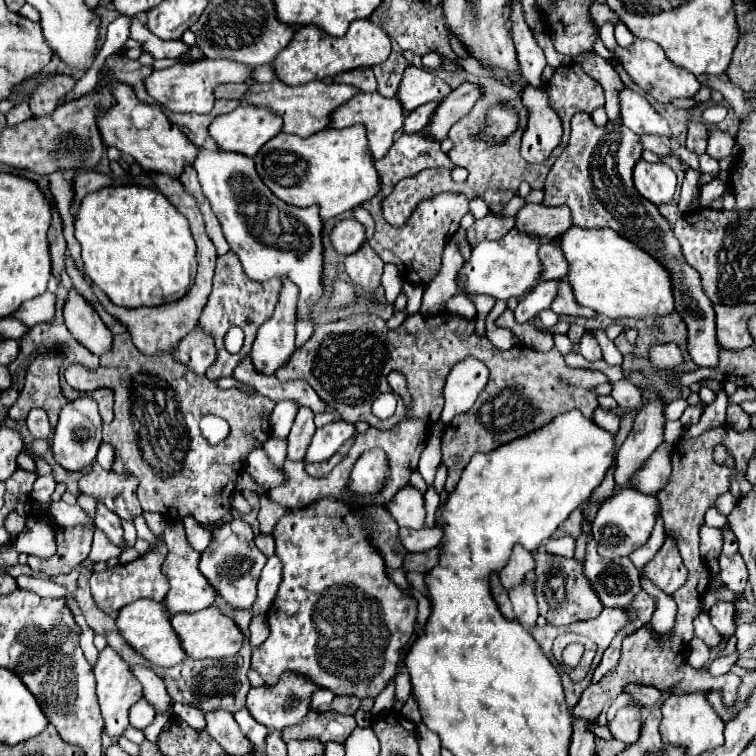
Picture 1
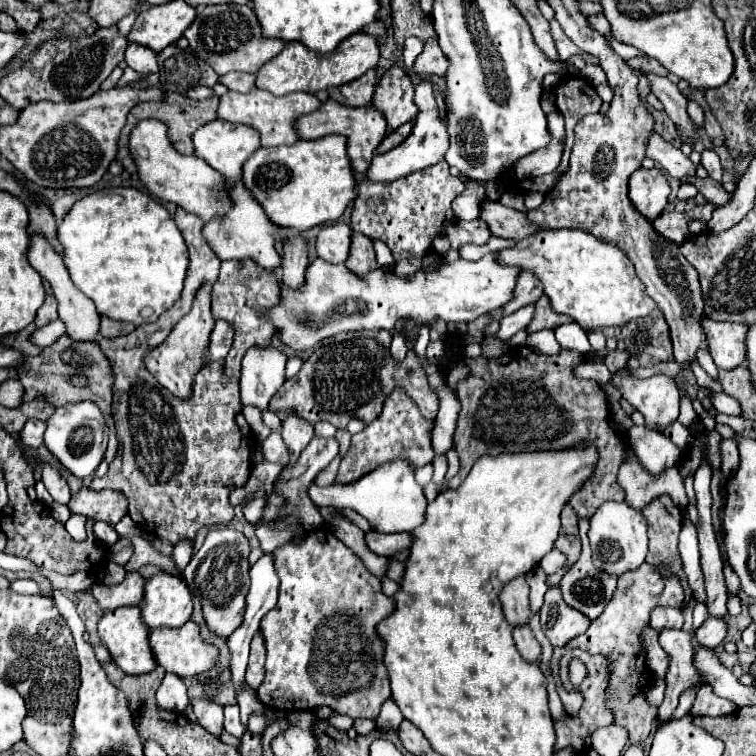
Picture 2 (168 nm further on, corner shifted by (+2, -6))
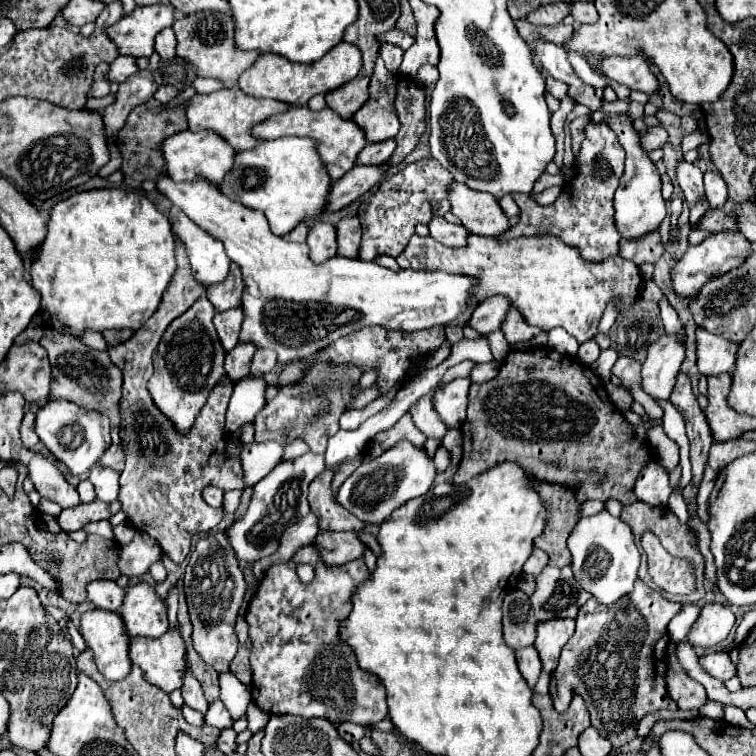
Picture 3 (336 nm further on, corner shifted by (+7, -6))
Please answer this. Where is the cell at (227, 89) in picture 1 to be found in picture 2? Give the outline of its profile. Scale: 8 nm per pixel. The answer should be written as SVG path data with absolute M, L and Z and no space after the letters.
M192 87L186 91L186 95L194 101L202 101L202 99L210 99L214 95L214 89L212 87Z

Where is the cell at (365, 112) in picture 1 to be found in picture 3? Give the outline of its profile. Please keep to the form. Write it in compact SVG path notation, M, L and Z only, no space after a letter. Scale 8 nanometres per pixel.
M291 107L289 111L281 115L273 115L261 123L257 123L251 131L255 139L277 139L285 135L295 135L295 137L309 137L317 143L317 153L321 155L321 161L325 163L325 169L329 171L331 179L337 181L341 179L353 165L359 155L359 151L367 145L365 133L351 121L351 119L341 119L333 109L325 107L321 111L311 111L309 107Z

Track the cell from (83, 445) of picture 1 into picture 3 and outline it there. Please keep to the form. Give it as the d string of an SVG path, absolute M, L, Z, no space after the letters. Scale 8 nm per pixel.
M49 399L47 403L41 405L37 411L37 421L35 421L35 431L39 439L45 443L45 447L69 467L73 475L81 475L89 471L91 465L99 461L99 457L105 453L105 449L111 445L109 437L109 419L103 417L97 411L83 409L71 401L65 399Z

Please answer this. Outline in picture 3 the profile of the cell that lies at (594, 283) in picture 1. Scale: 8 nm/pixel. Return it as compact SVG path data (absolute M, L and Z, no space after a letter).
M471 233L467 245L461 249L449 249L431 237L413 235L407 249L397 257L397 263L401 269L445 271L475 277L479 283L473 289L471 305L477 305L493 295L505 295L509 297L511 307L521 311L529 325L551 331L557 323L555 317L559 317L559 325L579 343L595 337L601 315L611 299L621 297L623 303L633 305L641 293L641 273L635 263L621 257L589 263L579 255L575 247L565 245L553 235L519 237L505 241Z

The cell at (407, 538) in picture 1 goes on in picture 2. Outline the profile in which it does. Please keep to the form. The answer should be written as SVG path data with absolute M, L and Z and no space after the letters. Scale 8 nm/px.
M368 531L366 533L366 543L370 551L384 555L384 557L394 557L398 551L410 549L410 533L380 533L380 531Z

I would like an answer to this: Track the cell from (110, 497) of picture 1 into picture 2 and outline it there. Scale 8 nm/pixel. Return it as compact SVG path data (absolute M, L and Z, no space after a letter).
M82 487L68 503L70 513L80 513L112 525L126 517L126 507L126 497L120 491L90 491L88 487Z

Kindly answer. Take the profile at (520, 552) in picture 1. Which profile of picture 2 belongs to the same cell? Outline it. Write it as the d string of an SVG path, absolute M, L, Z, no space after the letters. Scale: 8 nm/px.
M520 575L502 589L500 593L500 603L504 609L504 615L510 625L524 625L530 619L530 609L528 609L528 593L530 587L526 583L526 577Z

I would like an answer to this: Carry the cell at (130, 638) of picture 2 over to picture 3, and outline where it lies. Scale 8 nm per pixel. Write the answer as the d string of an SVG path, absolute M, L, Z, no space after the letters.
M91 609L81 615L79 633L93 651L97 669L105 679L119 681L131 671L129 637L125 635L119 613L105 609Z

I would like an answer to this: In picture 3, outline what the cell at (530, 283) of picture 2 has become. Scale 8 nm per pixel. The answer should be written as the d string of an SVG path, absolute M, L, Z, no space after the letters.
M501 295L489 297L475 307L467 325L473 327L479 335L487 335L491 331L497 331L501 327L501 321L505 319L505 313L509 311L509 307L511 307L509 299L505 299Z

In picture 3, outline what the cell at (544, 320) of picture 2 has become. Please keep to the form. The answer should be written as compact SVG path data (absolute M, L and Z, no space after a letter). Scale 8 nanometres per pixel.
M513 307L505 315L505 321L501 323L501 331L503 331L509 345L519 343L519 341L531 341L533 337L543 333L541 329L527 325L525 319L521 317L521 313L517 309L513 309Z

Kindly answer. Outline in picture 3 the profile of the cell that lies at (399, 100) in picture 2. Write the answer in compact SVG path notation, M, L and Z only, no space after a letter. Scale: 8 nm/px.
M377 57L369 83L369 99L353 115L353 121L365 131L369 143L381 143L397 135L399 121L393 111L393 99L395 99L395 75L389 73L383 65L383 59Z

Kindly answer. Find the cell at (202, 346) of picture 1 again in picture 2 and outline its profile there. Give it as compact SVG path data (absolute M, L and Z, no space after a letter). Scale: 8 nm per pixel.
M216 321L214 331L210 333L210 343L206 347L206 365L220 361L228 355L232 345L232 327L226 321Z

